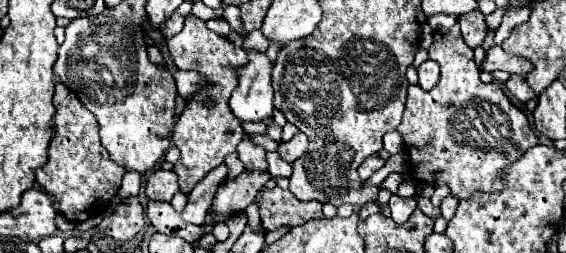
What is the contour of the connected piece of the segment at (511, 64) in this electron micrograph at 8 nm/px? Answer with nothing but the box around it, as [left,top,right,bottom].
[481,45,531,75]

